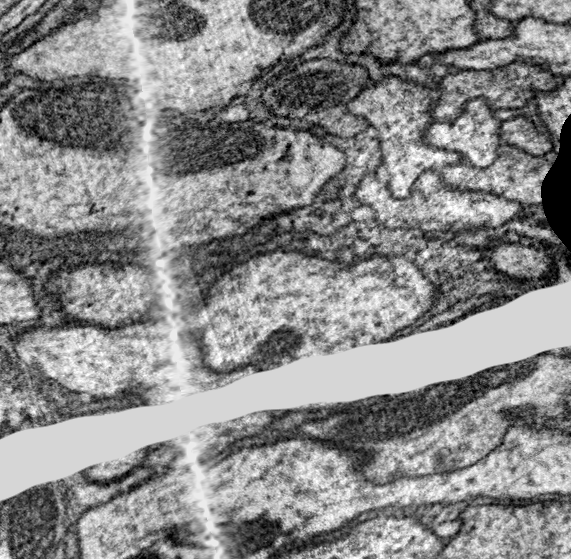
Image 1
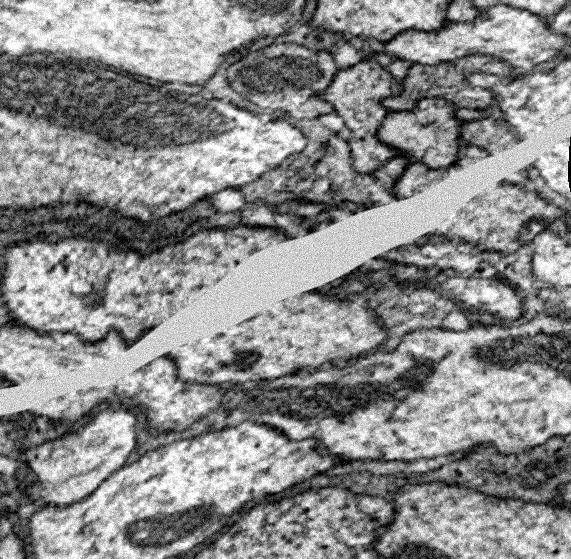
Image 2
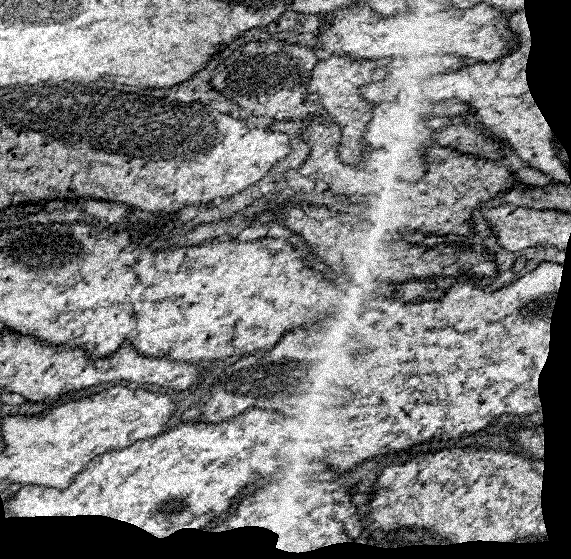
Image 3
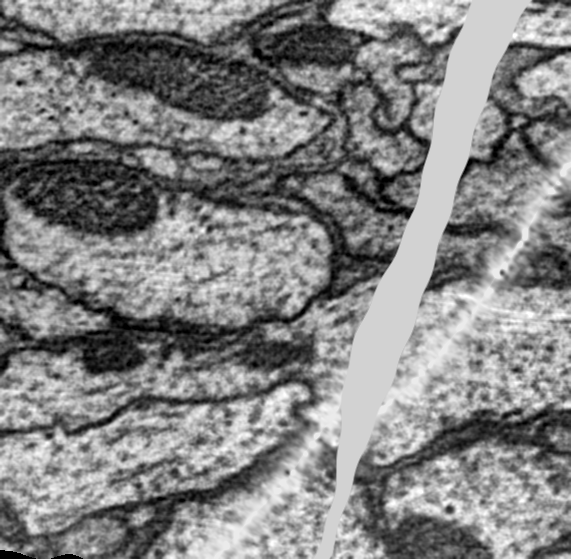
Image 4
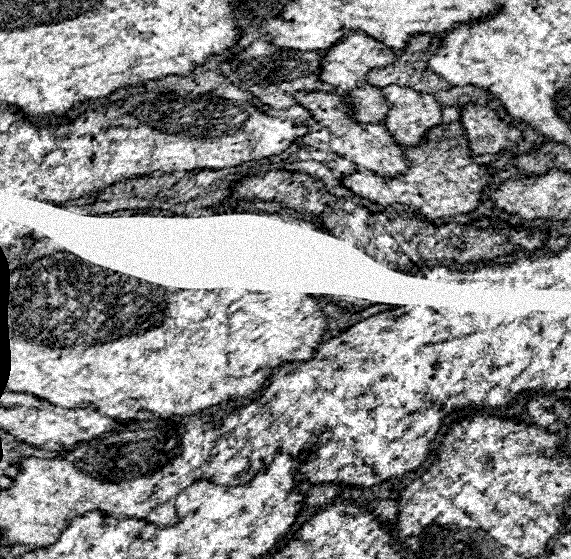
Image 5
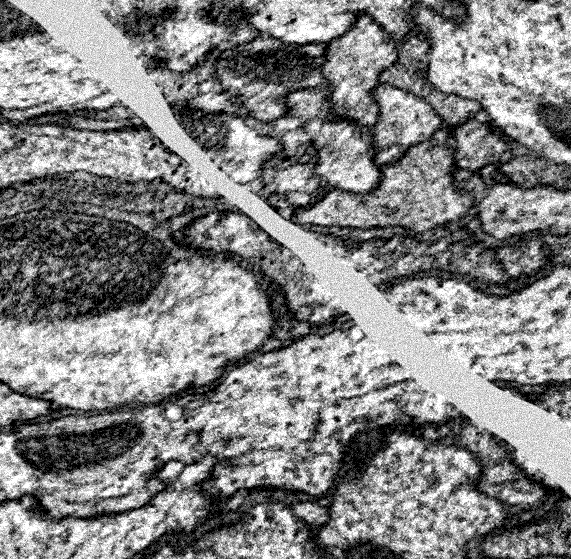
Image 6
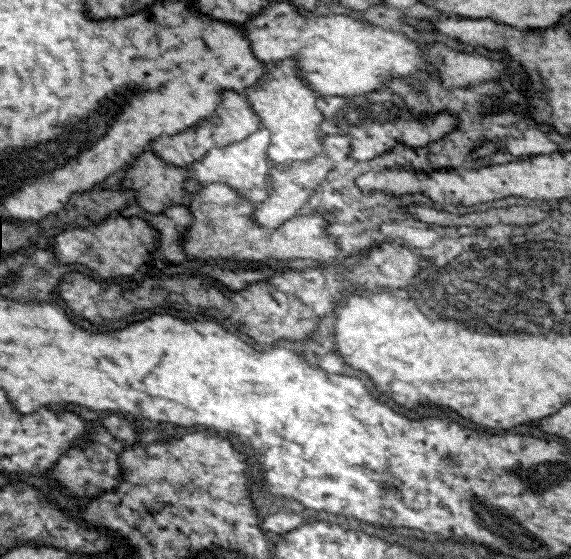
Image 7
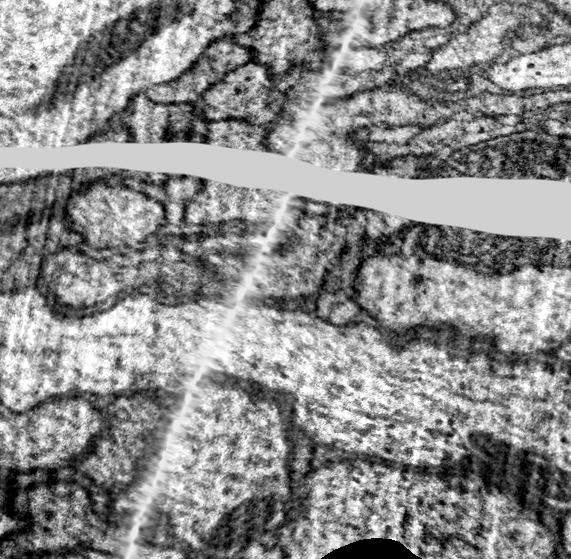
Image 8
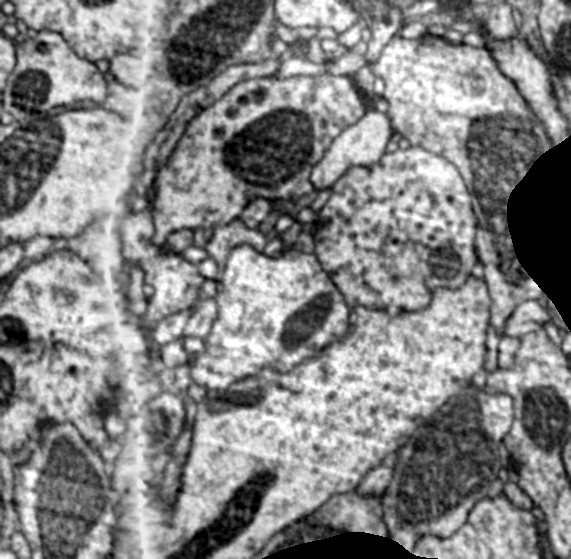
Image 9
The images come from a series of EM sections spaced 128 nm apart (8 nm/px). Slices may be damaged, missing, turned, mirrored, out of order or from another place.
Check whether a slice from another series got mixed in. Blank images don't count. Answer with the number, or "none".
9

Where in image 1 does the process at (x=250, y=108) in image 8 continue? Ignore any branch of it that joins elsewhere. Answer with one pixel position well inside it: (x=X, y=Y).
(x=476, y=135)

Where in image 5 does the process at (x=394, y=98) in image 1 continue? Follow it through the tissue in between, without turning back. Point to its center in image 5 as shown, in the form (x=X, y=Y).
(x=345, y=69)

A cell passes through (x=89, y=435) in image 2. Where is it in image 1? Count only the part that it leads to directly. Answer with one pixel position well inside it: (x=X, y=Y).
(x=110, y=468)

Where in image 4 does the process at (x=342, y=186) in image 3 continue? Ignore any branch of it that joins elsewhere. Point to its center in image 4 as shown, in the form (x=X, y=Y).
(x=390, y=155)

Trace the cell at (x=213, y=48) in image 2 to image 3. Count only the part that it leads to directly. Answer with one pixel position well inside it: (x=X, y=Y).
(x=156, y=30)

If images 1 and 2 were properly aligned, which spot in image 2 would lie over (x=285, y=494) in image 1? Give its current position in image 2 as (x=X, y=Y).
(x=247, y=465)

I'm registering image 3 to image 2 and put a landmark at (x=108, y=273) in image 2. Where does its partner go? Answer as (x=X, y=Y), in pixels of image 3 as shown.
(x=115, y=279)

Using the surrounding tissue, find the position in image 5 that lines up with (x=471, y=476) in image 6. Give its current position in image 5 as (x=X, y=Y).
(x=523, y=441)

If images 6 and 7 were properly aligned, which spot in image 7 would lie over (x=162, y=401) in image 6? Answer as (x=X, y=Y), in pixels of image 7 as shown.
(x=415, y=421)

